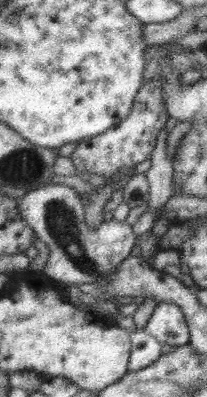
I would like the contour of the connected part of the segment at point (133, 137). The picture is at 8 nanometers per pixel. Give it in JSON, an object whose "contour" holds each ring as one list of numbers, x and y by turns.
{"contour":[[155,75,140,87,135,99,132,100,130,113,122,121,116,122,108,129,104,129,102,133,98,133,98,135,84,137,76,143,76,147,68,155,75,167,74,175,84,181,91,173,108,178,118,168,124,168,124,166,126,168,134,167,140,165,145,159,150,159,156,138,169,118,166,110,164,110,162,100,165,99,165,96,160,83,162,83,162,80]]}

